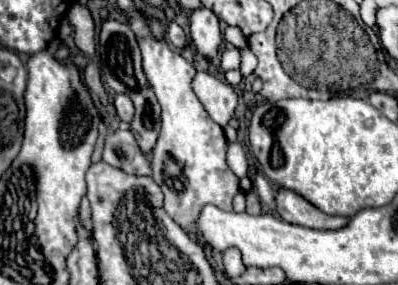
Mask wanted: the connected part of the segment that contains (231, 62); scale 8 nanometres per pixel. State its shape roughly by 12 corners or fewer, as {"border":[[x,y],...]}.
{"border":[[226,48],[222,70],[240,68],[240,50]]}

